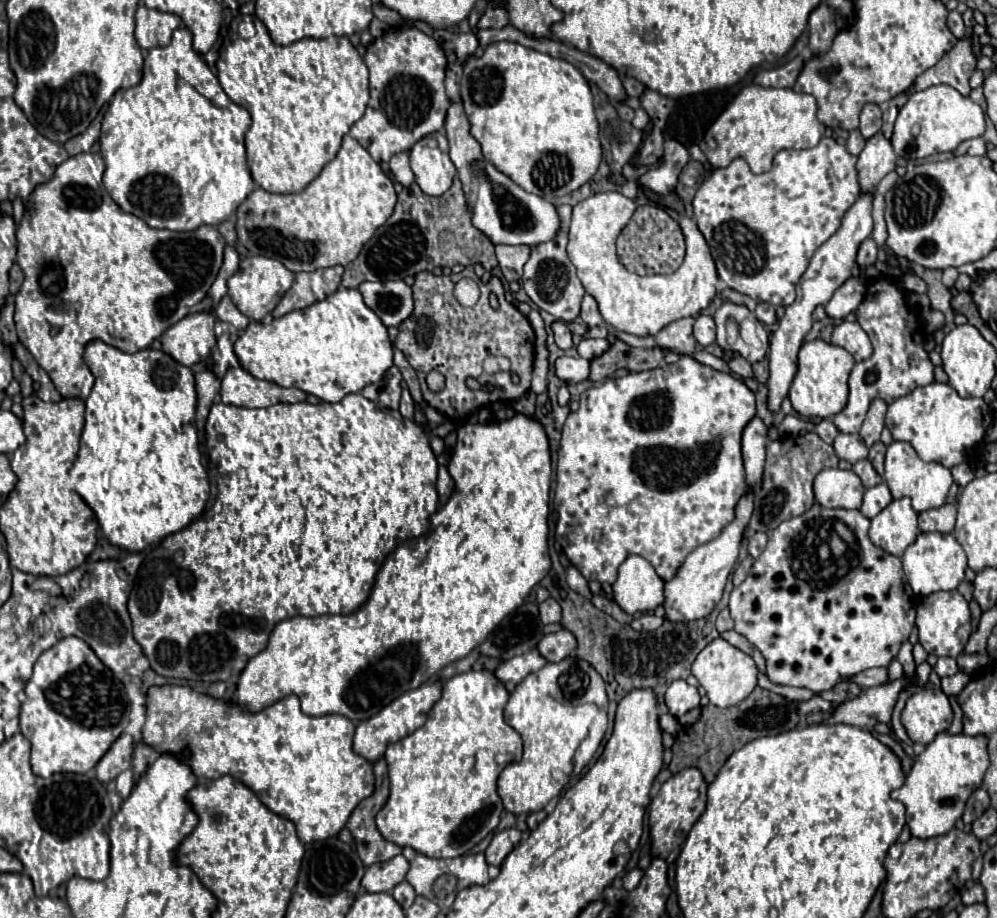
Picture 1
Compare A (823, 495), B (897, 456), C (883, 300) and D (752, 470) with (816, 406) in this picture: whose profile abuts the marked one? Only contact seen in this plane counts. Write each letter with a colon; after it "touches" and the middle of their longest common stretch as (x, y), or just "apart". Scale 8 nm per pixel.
A: apart
B: apart
C: touches (848, 392)
D: apart

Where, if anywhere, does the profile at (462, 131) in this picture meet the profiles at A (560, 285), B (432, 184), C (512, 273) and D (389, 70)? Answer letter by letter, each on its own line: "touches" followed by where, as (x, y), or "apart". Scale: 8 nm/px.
A: touches (557, 233)
B: touches (449, 152)
C: touches (514, 245)
D: touches (447, 95)

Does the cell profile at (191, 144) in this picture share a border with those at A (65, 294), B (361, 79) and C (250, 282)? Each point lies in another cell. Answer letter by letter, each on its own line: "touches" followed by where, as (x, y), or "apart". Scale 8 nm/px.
A: touches (145, 221)
B: touches (247, 129)
C: apart

